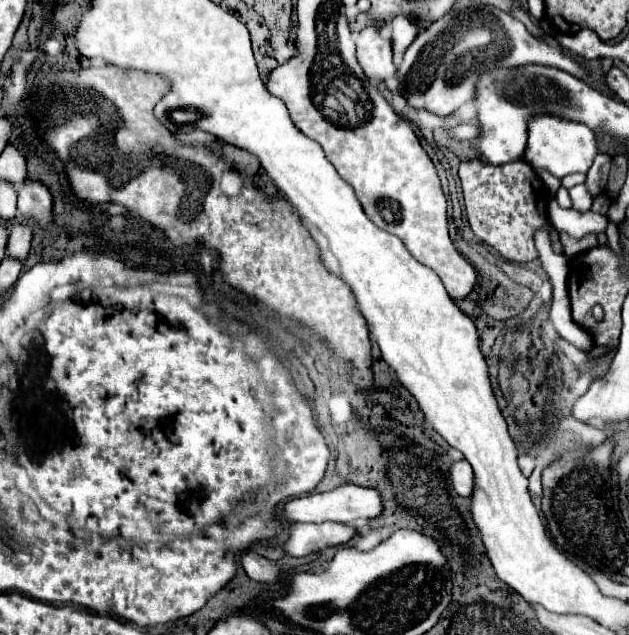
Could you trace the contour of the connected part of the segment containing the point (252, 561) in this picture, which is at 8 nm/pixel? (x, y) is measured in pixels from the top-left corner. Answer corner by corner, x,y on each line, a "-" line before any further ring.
251,550
239,554
239,564
243,566
243,570
247,572
251,580
257,580
257,582
277,582
279,580
277,562
269,562

